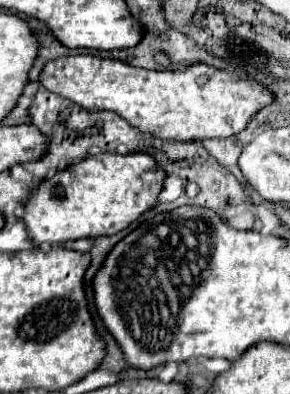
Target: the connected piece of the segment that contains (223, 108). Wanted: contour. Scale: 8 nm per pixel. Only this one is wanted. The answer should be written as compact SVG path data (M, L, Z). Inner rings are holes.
M64 56L44 66L42 86L50 92L56 92L58 96L80 104L84 110L112 110L142 132L172 140L206 140L234 136L250 124L252 114L274 102L274 94L258 80L252 80L246 74L232 74L228 70L214 68L204 62L182 70L144 70L124 64L120 60L108 60L98 56Z

